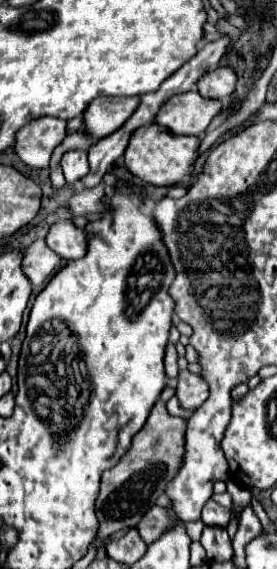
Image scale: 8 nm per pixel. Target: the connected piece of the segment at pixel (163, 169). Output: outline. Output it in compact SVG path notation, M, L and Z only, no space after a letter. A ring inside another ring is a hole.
M158 124L140 126L132 132L130 142L124 152L124 166L130 174L140 178L146 184L154 186L172 186L186 182L192 174L192 164L196 160L196 148L200 140L196 136L174 136Z

